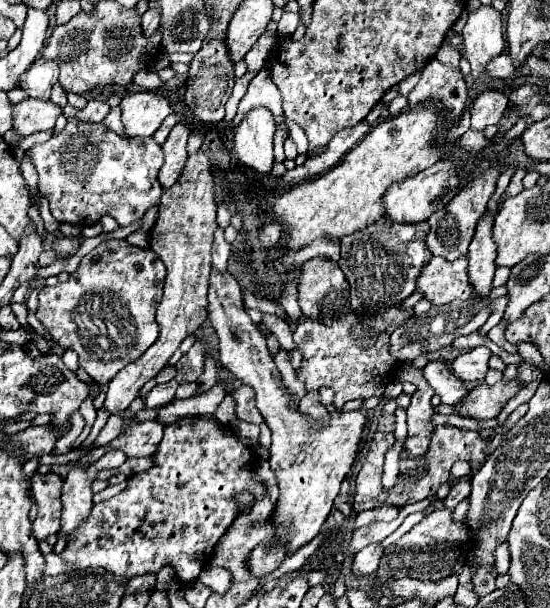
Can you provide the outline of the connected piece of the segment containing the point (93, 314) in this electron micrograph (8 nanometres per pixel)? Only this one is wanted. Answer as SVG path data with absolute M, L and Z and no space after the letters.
M107 239L81 259L79 269L69 277L69 281L57 283L55 287L43 287L39 291L37 319L49 331L53 341L79 355L79 365L97 385L107 385L125 365L139 359L157 341L159 325L155 321L155 311L159 297L163 295L165 275L163 261L159 261L151 249L133 247L125 239Z

